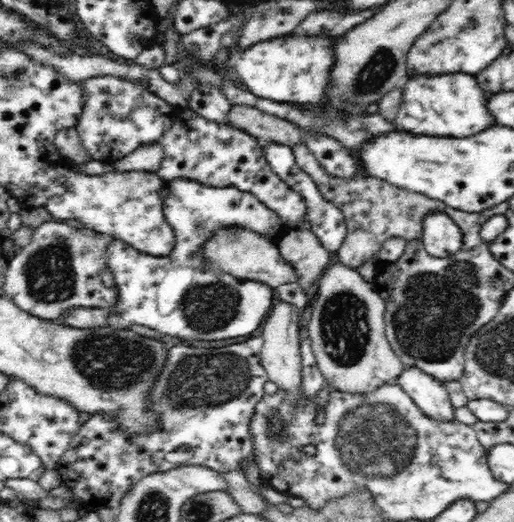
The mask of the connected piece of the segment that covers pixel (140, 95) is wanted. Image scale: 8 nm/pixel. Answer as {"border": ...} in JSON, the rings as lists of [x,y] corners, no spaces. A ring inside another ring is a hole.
{"border":[[[97,75],[80,83],[87,101],[75,129],[91,160],[109,162],[125,158],[145,143],[158,143],[174,123],[175,107],[141,83],[116,75]]]}

